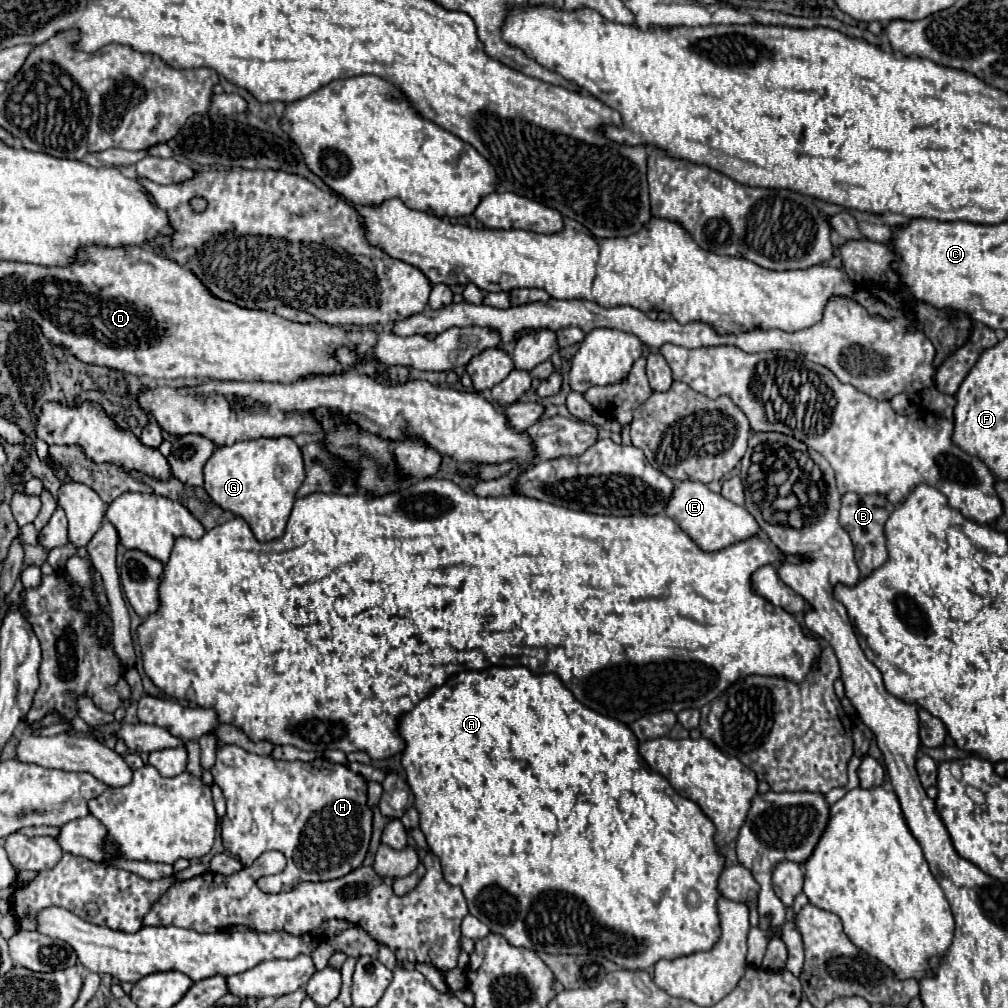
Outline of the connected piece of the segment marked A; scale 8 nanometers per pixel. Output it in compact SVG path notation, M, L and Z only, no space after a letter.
M496 666L486 668L484 672L462 672L400 718L400 736L406 740L402 766L412 792L416 792L420 828L430 850L442 862L446 882L460 886L470 914L484 922L490 932L504 936L508 944L546 954L584 954L588 946L624 970L648 970L658 960L708 952L720 940L718 900L722 894L718 890L718 878L724 870L724 854L714 842L714 824L696 808L696 804L692 804L692 800L680 796L668 780L644 764L644 758L638 754L638 740L626 724L576 702L556 674L534 676L524 666Z

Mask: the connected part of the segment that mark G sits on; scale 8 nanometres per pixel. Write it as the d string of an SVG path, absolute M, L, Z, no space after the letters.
M288 436L234 442L232 446L216 448L204 466L206 494L222 510L244 518L260 542L270 542L284 536L284 528L296 500L296 490L302 482L302 454L296 442Z

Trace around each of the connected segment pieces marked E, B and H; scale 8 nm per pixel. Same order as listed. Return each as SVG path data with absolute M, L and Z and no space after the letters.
M684 480L674 486L672 496L666 504L666 516L672 518L706 552L716 552L730 544L746 540L754 534L760 534L760 526L746 508L732 504L720 494L710 492L706 484L696 480Z
M848 492L842 496L842 508L840 508L840 524L842 528L850 534L854 552L856 552L856 562L860 568L860 576L866 578L880 566L888 562L888 548L886 548L886 520L894 512L894 506L884 500L884 496L860 496L854 492Z
M226 744L218 748L216 762L210 772L226 800L226 816L222 820L222 842L226 850L238 856L244 866L252 866L252 862L268 850L278 850L288 860L284 872L276 876L262 876L258 880L258 888L262 892L280 894L302 882L336 880L362 866L372 836L372 808L368 806L366 778L352 772L348 766L330 764L328 760L276 760L272 756L252 754L240 746Z

